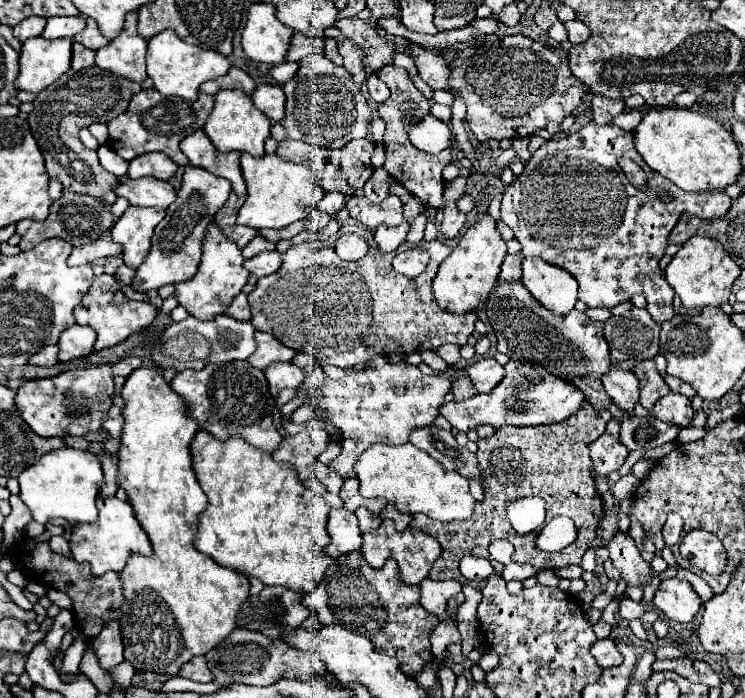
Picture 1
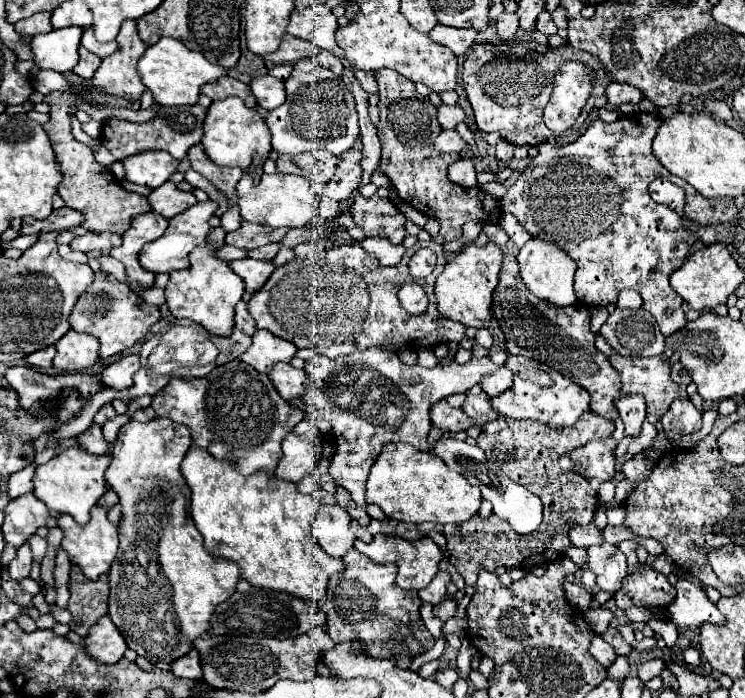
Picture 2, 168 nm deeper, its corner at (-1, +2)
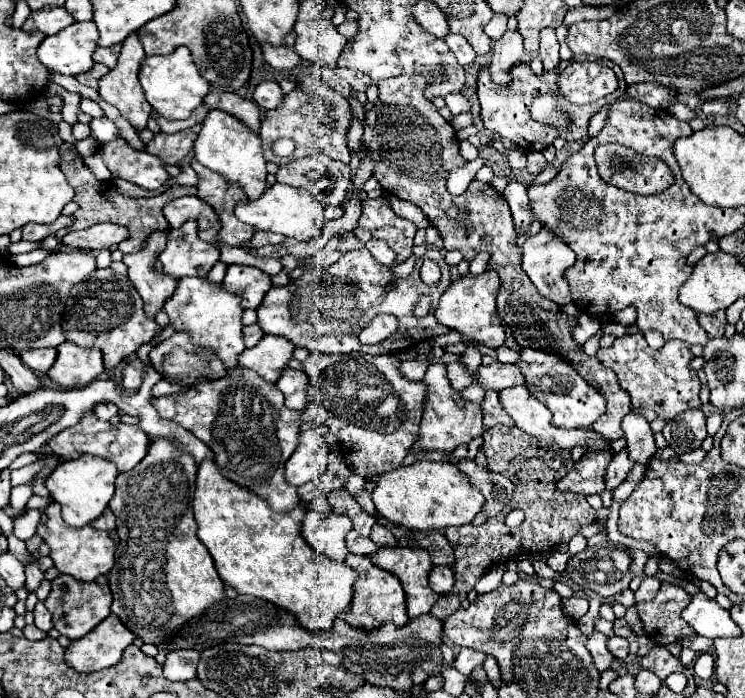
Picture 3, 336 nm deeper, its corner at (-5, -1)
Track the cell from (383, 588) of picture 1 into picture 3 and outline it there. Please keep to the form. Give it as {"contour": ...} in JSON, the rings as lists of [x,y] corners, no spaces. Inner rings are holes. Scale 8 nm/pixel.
{"contour":[[[347,555],[345,563],[349,567],[353,567],[359,573],[359,577],[353,585],[355,595],[351,601],[351,611],[341,615],[341,619],[345,619],[353,627],[361,627],[367,631],[377,629],[383,621],[393,621],[397,627],[403,627],[409,621],[409,617],[407,617],[407,607],[405,607],[405,593],[403,593],[399,579],[395,579],[395,575],[389,575],[387,571],[381,571],[379,567],[375,567],[367,557]]]}

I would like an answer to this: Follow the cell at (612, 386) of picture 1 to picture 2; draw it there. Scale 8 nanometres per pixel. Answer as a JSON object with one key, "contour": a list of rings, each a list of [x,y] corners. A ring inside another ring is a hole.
{"contour":[[[639,394],[619,396],[615,400],[615,408],[625,424],[625,436],[637,436],[641,432],[641,424],[645,420],[645,400]]]}

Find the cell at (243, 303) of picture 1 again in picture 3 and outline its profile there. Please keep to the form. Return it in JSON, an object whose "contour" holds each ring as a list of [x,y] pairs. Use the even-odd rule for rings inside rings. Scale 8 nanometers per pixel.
{"contour":[[[255,323],[255,325],[249,325],[249,327],[243,327],[243,341],[245,341],[245,347],[253,347],[257,345],[257,341],[263,337],[263,329]]]}

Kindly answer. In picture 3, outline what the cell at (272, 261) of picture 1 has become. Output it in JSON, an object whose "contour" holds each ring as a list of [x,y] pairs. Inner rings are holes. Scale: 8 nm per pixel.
{"contour":[[[231,265],[223,279],[223,287],[241,297],[241,309],[257,309],[265,293],[271,289],[271,277],[255,267]]]}

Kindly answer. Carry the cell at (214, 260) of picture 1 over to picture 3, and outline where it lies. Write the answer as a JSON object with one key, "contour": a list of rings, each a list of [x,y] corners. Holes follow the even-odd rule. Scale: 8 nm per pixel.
{"contour":[[[179,279],[179,285],[171,299],[163,305],[169,315],[169,323],[175,331],[191,333],[191,343],[195,347],[205,347],[215,353],[225,365],[225,369],[237,367],[237,355],[245,349],[241,335],[241,307],[239,295],[227,293],[221,285],[211,285],[207,279]]]}

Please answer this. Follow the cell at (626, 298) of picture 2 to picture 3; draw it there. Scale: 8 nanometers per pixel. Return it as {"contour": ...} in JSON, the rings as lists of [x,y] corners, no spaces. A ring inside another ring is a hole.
{"contour":[[[625,307],[623,311],[615,313],[615,321],[617,321],[617,323],[621,323],[621,325],[625,325],[625,327],[635,325],[635,317],[637,317],[637,313],[635,313],[635,309],[633,309],[633,307]]]}

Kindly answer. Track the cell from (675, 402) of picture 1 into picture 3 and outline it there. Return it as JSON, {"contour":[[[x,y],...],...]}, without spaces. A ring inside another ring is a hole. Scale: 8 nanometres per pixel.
{"contour":[[[689,409],[683,415],[677,415],[665,425],[663,435],[675,453],[689,453],[693,449],[699,449],[707,435],[703,411]]]}

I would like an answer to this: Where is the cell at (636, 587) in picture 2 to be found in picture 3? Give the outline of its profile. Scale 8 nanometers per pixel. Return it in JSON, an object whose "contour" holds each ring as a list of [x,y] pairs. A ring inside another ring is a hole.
{"contour":[[[663,583],[657,597],[647,603],[639,603],[639,619],[645,635],[655,645],[677,643],[681,639],[695,637],[695,631],[681,619],[683,607],[691,601],[691,595],[677,583]]]}

